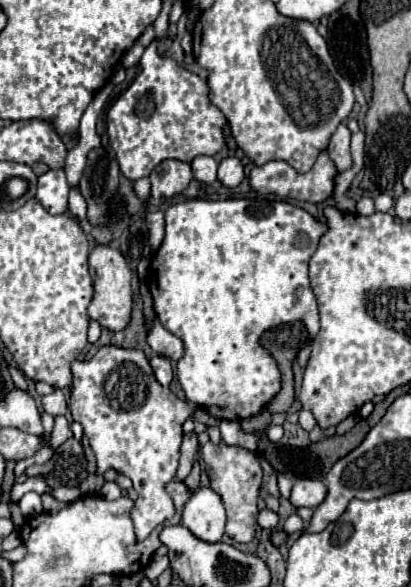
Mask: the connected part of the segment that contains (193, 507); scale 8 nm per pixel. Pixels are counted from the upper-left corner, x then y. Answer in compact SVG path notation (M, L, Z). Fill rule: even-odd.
M198 488L182 512L182 526L186 526L198 540L204 542L220 542L224 534L224 522L224 504L212 488Z

